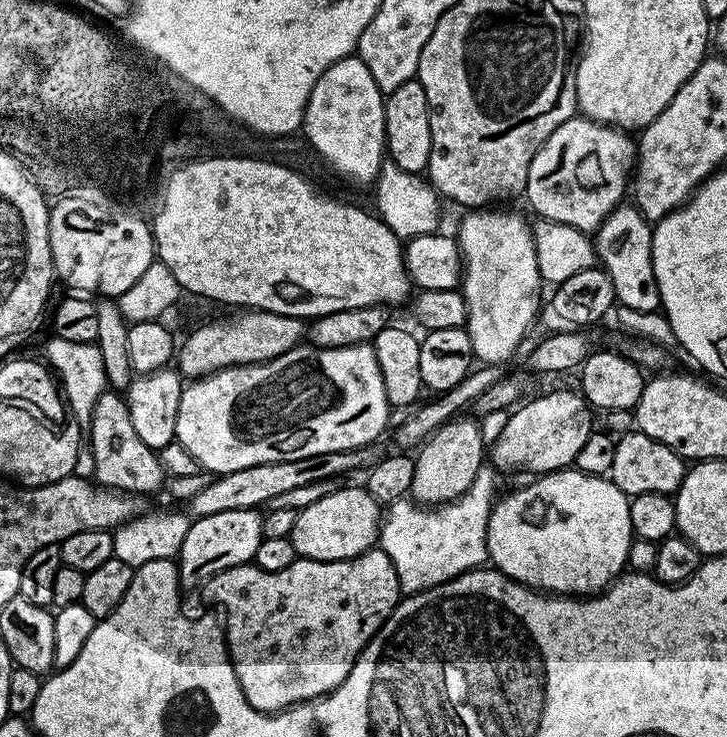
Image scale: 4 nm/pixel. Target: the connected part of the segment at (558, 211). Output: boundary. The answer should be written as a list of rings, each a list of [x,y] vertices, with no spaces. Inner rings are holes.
[[[577,114],[572,119],[562,122],[544,145],[534,154],[534,162],[530,162],[526,197],[532,203],[537,217],[562,222],[566,226],[574,226],[579,232],[595,233],[600,223],[625,199],[624,187],[630,184],[630,169],[633,167],[638,144],[632,140],[627,131],[613,128],[610,124],[599,124]]]

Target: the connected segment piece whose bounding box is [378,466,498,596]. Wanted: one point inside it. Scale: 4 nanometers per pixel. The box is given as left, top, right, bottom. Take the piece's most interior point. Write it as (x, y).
(429, 545)

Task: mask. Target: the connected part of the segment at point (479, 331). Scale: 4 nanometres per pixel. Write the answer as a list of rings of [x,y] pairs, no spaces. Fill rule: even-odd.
[[[472,210],[467,213],[468,217],[460,224],[460,236],[458,235],[458,243],[462,253],[462,293],[465,298],[465,304],[468,307],[467,329],[470,334],[470,342],[472,343],[472,354],[477,361],[480,360],[484,364],[500,364],[508,362],[511,355],[515,352],[515,347],[522,341],[523,335],[532,327],[537,319],[536,311],[540,308],[540,284],[542,285],[542,277],[538,270],[538,262],[536,261],[536,239],[532,237],[532,230],[529,221],[524,221],[516,212],[492,212],[496,210]]]

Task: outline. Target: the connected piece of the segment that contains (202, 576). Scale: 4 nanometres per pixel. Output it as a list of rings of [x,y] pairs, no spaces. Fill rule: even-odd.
[[[255,508],[250,510],[222,510],[222,514],[210,514],[193,519],[178,553],[180,583],[185,589],[199,589],[212,576],[230,570],[239,564],[249,563],[255,557],[260,541],[264,539],[264,517]]]

